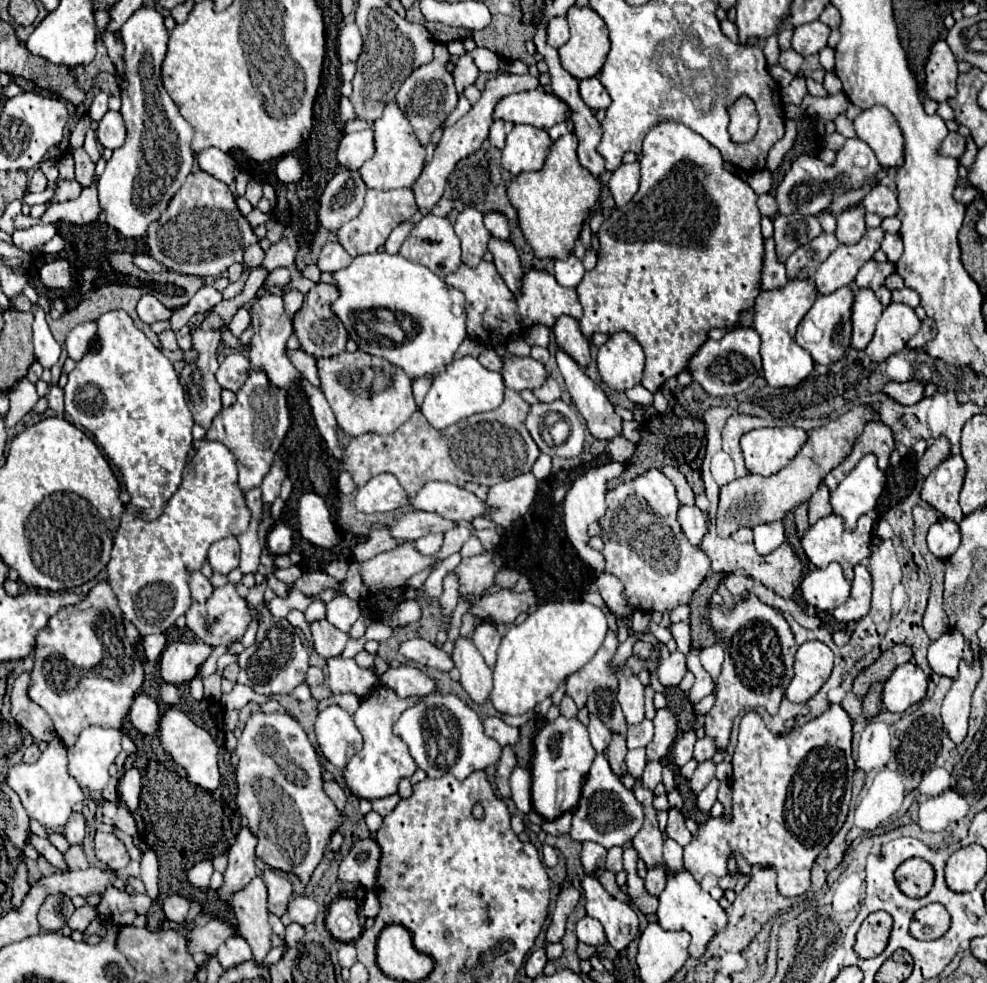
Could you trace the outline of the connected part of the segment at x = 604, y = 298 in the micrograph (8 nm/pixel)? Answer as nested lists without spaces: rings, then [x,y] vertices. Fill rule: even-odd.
[[[664,121],[658,123],[644,139],[644,149],[642,149],[642,159],[640,159],[640,169],[642,169],[642,179],[640,179],[640,189],[638,193],[632,197],[632,201],[620,209],[616,209],[600,227],[598,239],[600,239],[600,255],[598,255],[598,265],[592,271],[586,271],[582,283],[576,287],[578,293],[578,301],[584,309],[584,315],[580,319],[580,329],[586,337],[594,335],[594,333],[616,333],[616,331],[628,331],[632,335],[636,335],[636,339],[642,343],[644,351],[646,351],[646,367],[644,367],[644,379],[642,385],[636,385],[632,389],[626,391],[626,397],[630,401],[634,401],[636,405],[650,405],[654,401],[654,395],[660,385],[670,379],[676,377],[680,371],[684,371],[690,363],[690,359],[696,355],[698,347],[702,343],[708,341],[708,331],[712,327],[734,327],[740,311],[748,309],[754,305],[754,299],[758,297],[758,279],[760,279],[760,267],[762,267],[762,255],[764,255],[764,237],[760,233],[760,211],[756,207],[756,193],[750,189],[750,185],[746,181],[742,181],[740,177],[732,175],[730,171],[726,171],[722,167],[722,155],[716,147],[712,147],[702,135],[694,133],[692,129],[688,129],[682,123],[674,123],[674,121]],[[686,235],[706,235],[704,239],[690,243],[690,245],[672,245],[672,243],[686,243]]]

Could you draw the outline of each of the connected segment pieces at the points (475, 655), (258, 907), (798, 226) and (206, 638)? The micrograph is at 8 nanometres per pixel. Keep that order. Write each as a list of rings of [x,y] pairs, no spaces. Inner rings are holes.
[[[458,639],[454,645],[454,665],[460,671],[460,683],[470,699],[482,705],[492,691],[492,669],[484,663],[480,651],[476,651],[470,639]]]
[[[256,875],[244,889],[234,891],[230,905],[238,919],[238,931],[248,941],[254,953],[254,961],[262,963],[270,951],[272,929],[268,925],[268,893],[260,875]]]
[[[782,215],[774,219],[774,241],[776,241],[776,255],[780,261],[786,261],[786,257],[806,241],[812,241],[814,237],[822,235],[822,227],[816,217],[804,217],[804,215]]]
[[[232,583],[214,589],[214,595],[204,603],[204,605],[196,605],[192,603],[192,607],[186,613],[186,627],[198,637],[202,639],[206,645],[210,647],[218,647],[218,645],[232,645],[236,641],[240,641],[248,629],[248,625],[252,623],[252,613],[248,609],[248,601],[238,597],[236,589]]]

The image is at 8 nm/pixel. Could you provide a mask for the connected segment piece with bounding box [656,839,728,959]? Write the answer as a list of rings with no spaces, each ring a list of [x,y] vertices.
[[[666,839],[664,841],[664,859],[668,863],[668,869],[674,871],[674,877],[668,879],[666,883],[666,889],[662,891],[662,895],[658,897],[660,899],[660,907],[656,911],[658,915],[658,923],[660,927],[664,927],[666,931],[688,931],[692,941],[690,941],[690,957],[694,959],[700,959],[710,941],[714,939],[714,935],[718,935],[720,931],[726,929],[728,925],[728,915],[726,911],[718,905],[716,899],[710,897],[710,893],[702,891],[700,883],[682,867],[682,847],[674,841],[674,839]]]

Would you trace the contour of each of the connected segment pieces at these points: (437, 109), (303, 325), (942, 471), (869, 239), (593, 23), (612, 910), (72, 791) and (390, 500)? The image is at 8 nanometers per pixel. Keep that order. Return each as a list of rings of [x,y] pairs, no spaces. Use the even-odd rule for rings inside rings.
[[[438,43],[438,49],[434,51],[434,61],[414,69],[410,73],[410,77],[402,83],[400,91],[396,93],[396,105],[400,107],[402,115],[414,127],[414,131],[416,131],[422,145],[426,145],[430,141],[434,129],[440,127],[446,121],[446,117],[452,113],[452,109],[458,103],[458,95],[456,95],[456,89],[454,89],[454,79],[444,67],[444,63],[448,59],[450,59],[450,53],[448,53],[446,45]]]
[[[318,283],[304,297],[304,305],[296,313],[296,317],[294,317],[294,331],[298,333],[300,347],[308,355],[314,355],[314,357],[332,357],[332,355],[338,355],[340,351],[346,349],[348,331],[346,331],[344,323],[336,317],[336,313],[330,307],[332,301],[336,301],[338,297],[340,297],[340,289],[336,285],[328,285],[328,283]]]
[[[950,455],[926,477],[920,497],[926,503],[930,503],[938,513],[942,513],[946,519],[960,523],[964,515],[958,505],[958,495],[962,489],[964,475],[966,463],[962,455]]]
[[[882,227],[868,229],[866,235],[856,245],[838,245],[836,251],[818,267],[814,275],[814,285],[818,293],[836,291],[844,285],[850,285],[858,273],[858,269],[874,257],[884,239]]]
[[[570,7],[566,13],[566,19],[570,25],[570,41],[558,49],[562,67],[578,81],[598,77],[604,63],[606,63],[606,55],[610,51],[610,39],[608,39],[606,23],[590,7],[584,7],[584,9]]]
[[[586,877],[582,881],[582,889],[586,893],[588,915],[604,925],[608,943],[616,951],[624,951],[638,933],[636,909],[614,899],[596,877]]]
[[[54,737],[48,743],[48,749],[42,753],[42,757],[36,763],[32,765],[20,763],[20,765],[8,767],[6,785],[20,797],[28,815],[38,819],[46,829],[60,829],[72,815],[72,805],[86,799],[86,793],[82,791],[78,781],[68,773],[66,747],[64,743],[60,743],[58,737]]]
[[[382,473],[382,475],[372,477],[364,487],[358,489],[354,503],[358,511],[384,513],[384,511],[394,511],[406,505],[408,497],[394,475]]]

